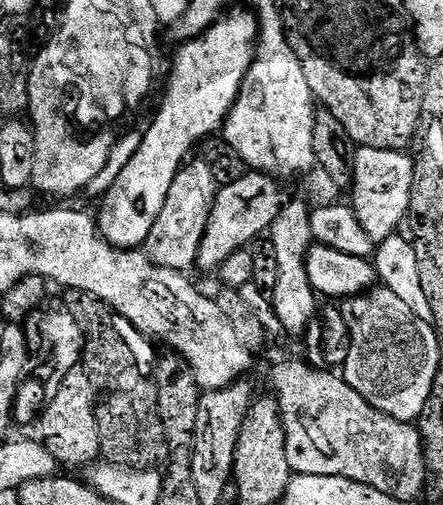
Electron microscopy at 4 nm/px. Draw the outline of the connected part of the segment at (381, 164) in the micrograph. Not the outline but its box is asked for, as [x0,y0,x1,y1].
[351,148,412,243]

